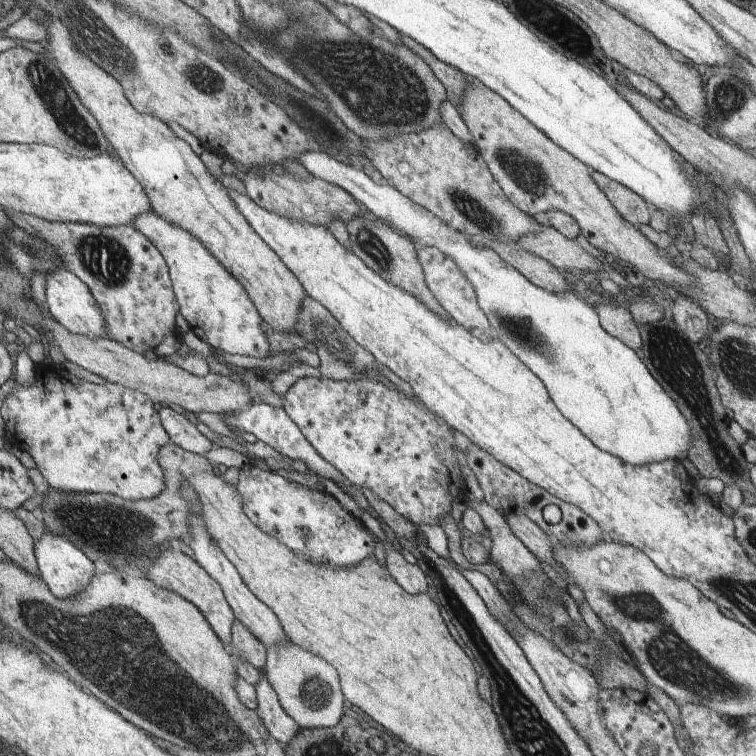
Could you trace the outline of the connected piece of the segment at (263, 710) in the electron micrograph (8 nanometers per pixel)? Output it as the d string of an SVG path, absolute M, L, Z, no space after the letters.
M264 674L255 688L258 691L258 708L256 708L256 712L262 718L267 731L286 749L286 744L300 730L298 723L293 718L290 718L288 713L282 708L277 694L273 691Z

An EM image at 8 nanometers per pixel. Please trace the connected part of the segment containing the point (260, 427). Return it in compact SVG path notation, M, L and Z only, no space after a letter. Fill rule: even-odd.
M268 403L249 405L244 411L235 414L232 419L222 419L229 428L234 428L234 432L252 433L257 440L269 444L282 454L284 457L292 460L303 460L307 464L309 472L323 476L326 480L331 480L338 486L350 485L351 482L327 460L320 456L316 449L306 440L306 437L300 432L296 423L286 414L282 407L275 407Z

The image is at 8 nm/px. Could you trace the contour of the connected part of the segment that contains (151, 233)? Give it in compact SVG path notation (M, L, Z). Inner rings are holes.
M150 212L131 224L144 233L163 253L170 267L179 312L189 322L192 332L211 347L228 354L265 358L270 347L261 329L263 319L245 288L228 272L213 254L189 232L169 225L162 217Z

